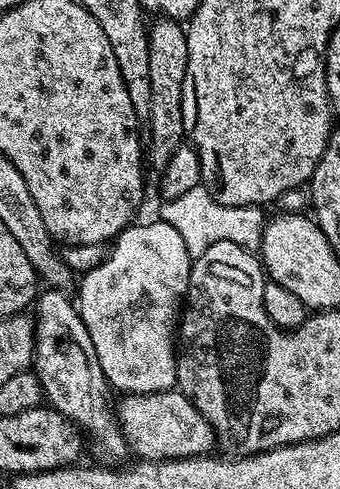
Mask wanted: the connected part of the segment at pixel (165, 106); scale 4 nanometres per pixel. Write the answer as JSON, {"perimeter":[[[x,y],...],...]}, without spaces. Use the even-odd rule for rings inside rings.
{"perimeter":[[[166,16],[156,17],[147,31],[149,40],[149,120],[145,124],[151,132],[151,143],[146,143],[146,163],[162,172],[173,152],[184,145],[183,117],[181,116],[181,92],[185,84],[185,68],[189,60],[189,44],[186,29],[176,19]],[[155,21],[155,22],[154,22]]]}

